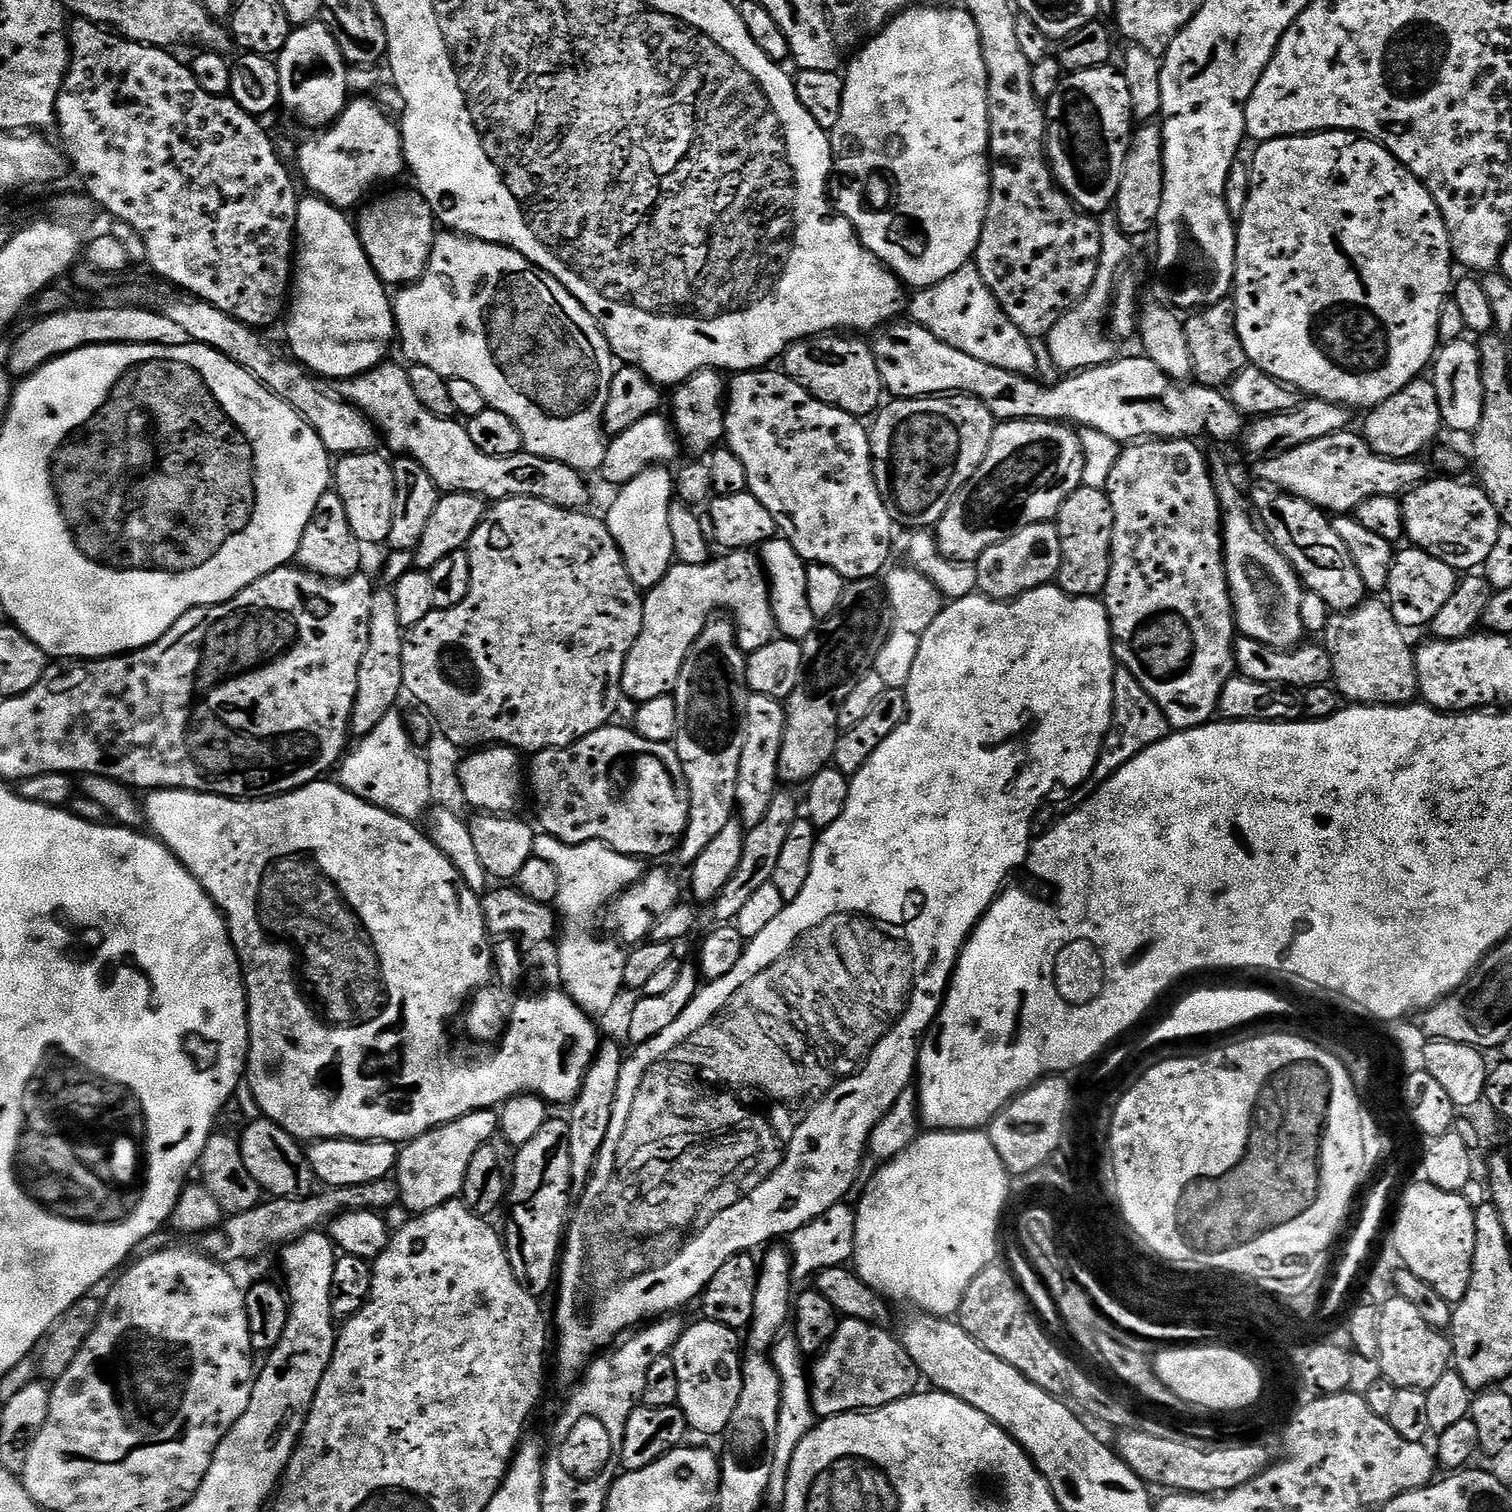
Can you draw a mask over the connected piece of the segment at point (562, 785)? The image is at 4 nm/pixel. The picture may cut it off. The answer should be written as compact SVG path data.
M609 726L594 730L594 734L586 734L578 742L574 742L565 748L547 748L535 753L531 757L532 772L530 768L530 796L536 799L536 816L545 833L566 844L588 843L597 840L608 844L613 850L622 855L649 858L648 856L664 856L667 852L675 853L680 840L686 830L686 822L690 818L690 790L686 782L686 774L682 774L682 762L678 758L675 747L671 743L659 744L642 738L639 732L628 726Z

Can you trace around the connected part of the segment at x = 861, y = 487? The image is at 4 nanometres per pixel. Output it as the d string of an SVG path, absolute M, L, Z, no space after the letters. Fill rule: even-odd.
M772 371L738 372L731 377L726 388L723 443L746 466L748 491L774 514L779 535L798 550L805 562L830 566L846 582L879 577L892 556L894 521L878 490L869 429L846 410L838 410L802 390L784 371Z

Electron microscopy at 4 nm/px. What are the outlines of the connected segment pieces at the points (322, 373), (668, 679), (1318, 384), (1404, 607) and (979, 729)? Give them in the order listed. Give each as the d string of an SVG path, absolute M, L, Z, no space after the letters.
M308 194L297 203L296 206L296 239L294 241L294 271L292 273L292 283L290 285L290 303L286 308L286 321L288 320L288 344L287 347L290 349L291 355L295 357L295 359L299 360L301 364L304 365L305 368L308 369L309 372L315 374L317 377L323 378L328 382L339 382L341 380L353 380L356 376L361 376L362 374L366 374L370 370L374 370L382 363L385 363L389 359L388 351L391 350L392 344L394 348L394 341L397 339L398 333L396 331L396 313L394 311L393 301L390 299L389 289L386 287L383 280L380 279L380 276L374 271L374 269L370 266L370 262L366 258L366 250L362 250L362 242L360 241L360 233L358 231L357 225L355 223L352 224L347 220L345 213L332 205L329 200L324 200L321 196L317 196L315 194Z
M728 550L720 555L702 566L673 563L662 582L647 589L642 630L622 670L623 695L639 702L669 695L675 689L690 646L694 646L698 634L719 613L719 608L732 611L730 619L736 625L736 640L745 654L762 650L762 646L777 639L768 578L759 555L752 550Z
M1313 132L1306 136L1283 136L1277 140L1265 140L1259 145L1260 148L1250 159L1250 171L1252 181L1250 182L1250 194L1246 198L1246 210L1238 217L1236 226L1236 282L1234 285L1234 299L1236 301L1236 332L1240 336L1242 346L1246 350L1251 367L1261 368L1266 374L1270 374L1276 380L1281 380L1290 388L1299 390L1305 397L1318 400L1329 400L1335 404L1342 404L1345 408L1353 410L1371 410L1377 408L1386 398L1394 398L1407 386L1411 380L1417 379L1424 367L1427 369L1433 363L1434 357L1438 351L1440 339L1440 315L1442 306L1448 299L1454 288L1454 257L1452 255L1452 243L1446 222L1434 202L1434 198L1426 190L1424 182L1415 176L1411 170L1399 164L1394 156L1388 153L1388 150L1376 143L1375 140L1359 135L1355 132Z
M1401 547L1395 553L1392 569L1388 575L1386 603L1401 628L1405 630L1427 629L1432 619L1438 614L1438 610L1446 606L1450 594L1454 594L1458 583L1458 572L1457 569L1446 566L1446 562L1426 554L1421 548L1407 547Z
M1059 586L1035 588L1033 592L1025 592L1023 596L1007 602L991 600L989 596L983 594L973 594L961 600L945 603L938 618L934 618L934 622L930 622L930 630L926 630L926 634L922 634L922 642L918 646L918 658L914 658L914 666L910 669L910 678L906 689L908 716L902 722L902 726L898 726L898 730L894 730L894 734L890 734L890 738L886 738L886 742L882 742L882 746L878 746L878 750L874 750L874 754L870 754L870 762L866 762L866 766L862 766L862 770L858 770L856 775L851 777L850 794L846 798L846 810L842 810L842 818L838 818L838 822L834 822L834 826L825 828L819 833L814 850L814 862L810 866L810 878L806 878L806 886L803 888L802 894L798 894L798 898L794 898L792 904L785 904L782 914L778 914L778 918L774 918L774 922L770 922L770 926L766 926L766 930L762 930L762 934L747 941L742 958L738 958L738 966L734 966L734 970L730 970L730 974L717 980L707 981L696 993L690 1006L686 1006L686 1010L682 1010L682 1014L678 1014L678 1018L674 1018L674 1022L670 1022L670 1026L666 1026L666 1030L662 1030L662 1034L639 1045L635 1049L636 1053L633 1056L629 1055L624 1061L618 1078L618 1094L614 1102L614 1114L610 1118L610 1130L606 1134L606 1142L602 1146L600 1157L596 1160L596 1169L592 1171L592 1177L588 1180L586 1190L578 1198L577 1204L580 1205L577 1208L575 1205L574 1211L571 1213L562 1245L562 1255L558 1261L560 1297L556 1300L554 1336L555 1339L557 1336L560 1341L557 1344L555 1341L554 1356L556 1352L556 1364L566 1379L575 1381L598 1354L611 1349L625 1333L635 1329L641 1322L651 1322L661 1316L679 1313L681 1311L679 1308L686 1307L692 1299L695 1301L703 1293L710 1278L714 1278L714 1274L718 1274L718 1270L723 1264L730 1258L734 1258L739 1252L751 1253L756 1250L752 1248L761 1247L760 1249L763 1249L765 1246L779 1241L776 1240L779 1236L791 1237L793 1232L806 1226L806 1222L826 1214L826 1210L830 1210L830 1206L841 1203L847 1197L844 1195L856 1184L856 1175L859 1174L860 1163L863 1162L864 1156L866 1157L868 1152L868 1139L874 1126L878 1126L880 1119L888 1113L890 1106L894 1106L894 1102L898 1102L900 1095L909 1091L911 1084L908 1083L911 1080L913 1083L914 1077L917 1075L921 1043L935 1025L936 1017L940 1014L940 1007L944 1004L944 998L948 995L948 986L952 982L952 973L956 970L956 959L960 957L964 943L976 928L977 922L984 917L986 910L1004 891L1009 883L1008 875L1015 868L1023 869L1025 867L1028 850L1032 847L1034 839L1032 819L1035 818L1040 803L1042 803L1042 808L1045 801L1049 799L1047 796L1055 788L1076 788L1079 784L1087 785L1091 781L1092 771L1098 762L1104 739L1112 725L1114 674L1117 667L1118 661L1112 647L1112 627L1108 621L1108 611L1105 610L1103 603L1090 596L1068 596Z

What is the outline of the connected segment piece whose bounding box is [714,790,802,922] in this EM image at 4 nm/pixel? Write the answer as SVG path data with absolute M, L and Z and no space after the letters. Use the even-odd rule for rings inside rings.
M777 791L774 802L770 802L770 810L766 810L766 814L762 814L762 822L758 822L758 826L745 831L744 845L742 846L742 862L738 862L738 870L734 870L734 878L730 878L730 882L726 882L726 890L722 890L722 894L718 894L718 898L714 901L716 916L720 919L717 921L736 921L739 912L746 907L747 900L760 887L772 883L778 857L782 855L782 846L785 845L786 838L790 835L790 826L794 826L794 822L802 812L801 801L798 799L798 796L796 800L796 796L792 792L795 791Z

